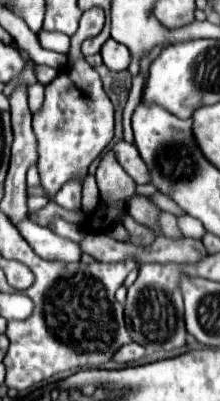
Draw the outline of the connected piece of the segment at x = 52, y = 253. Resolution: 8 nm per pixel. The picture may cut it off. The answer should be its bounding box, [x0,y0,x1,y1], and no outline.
[17,219,81,263]

